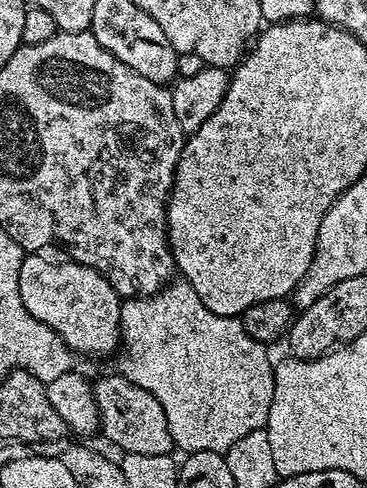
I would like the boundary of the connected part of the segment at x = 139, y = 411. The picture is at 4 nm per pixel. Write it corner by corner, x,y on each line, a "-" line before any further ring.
120,374
105,376
93,384
93,393
97,399
97,415
99,417
100,435
105,435
122,453
131,454
163,454
170,455
175,445
171,430
167,424
167,414
159,404
159,398
143,386
135,386

